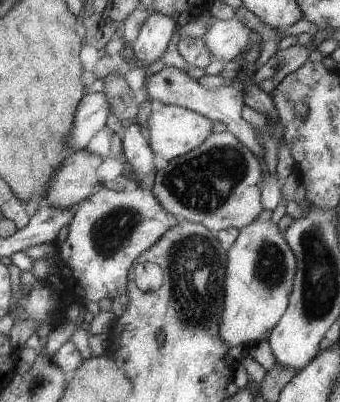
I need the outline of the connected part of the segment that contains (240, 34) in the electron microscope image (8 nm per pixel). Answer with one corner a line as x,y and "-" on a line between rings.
234,16
223,21
214,18
201,39
209,50
211,60
227,63
236,58
246,44
251,44
248,39
250,31

